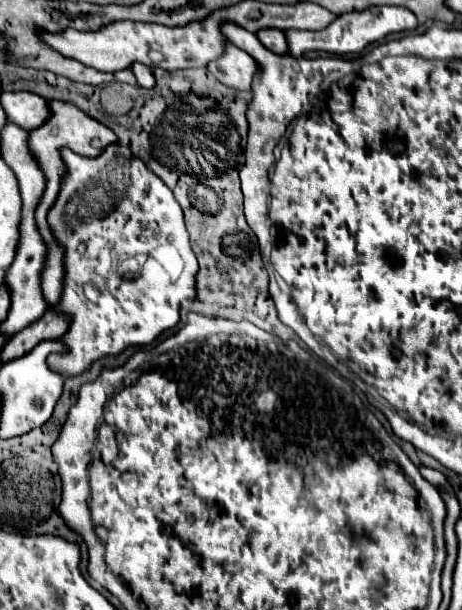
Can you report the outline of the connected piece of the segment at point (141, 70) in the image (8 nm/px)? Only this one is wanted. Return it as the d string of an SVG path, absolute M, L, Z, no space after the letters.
M136 62L136 64L132 64L132 72L134 72L136 80L138 80L138 86L142 86L142 88L152 88L154 86L154 74L152 74L152 70L148 66Z

